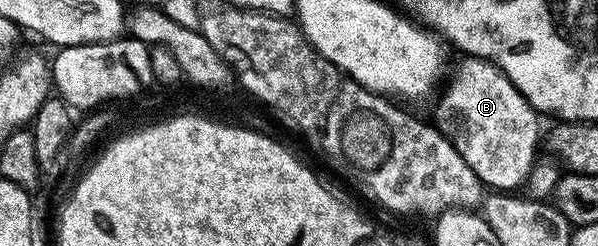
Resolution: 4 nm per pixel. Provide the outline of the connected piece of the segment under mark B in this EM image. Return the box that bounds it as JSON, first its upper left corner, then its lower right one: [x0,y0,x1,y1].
[433,57,541,191]

